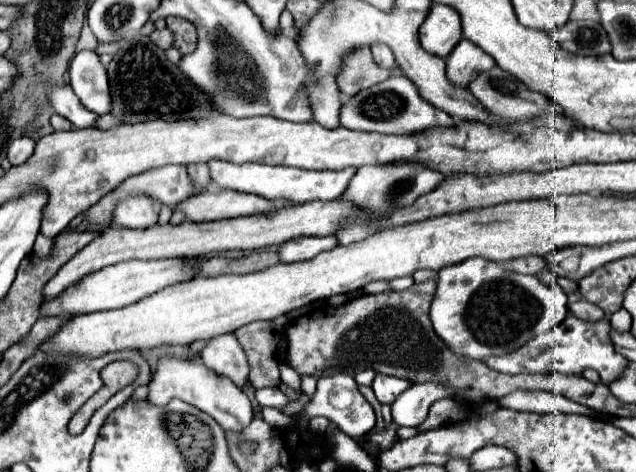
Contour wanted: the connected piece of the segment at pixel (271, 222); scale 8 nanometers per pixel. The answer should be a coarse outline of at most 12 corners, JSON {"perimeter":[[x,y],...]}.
{"perimeter":[[344,200],[216,222],[106,228],[42,288],[60,296],[124,260],[258,250],[330,236]]}

